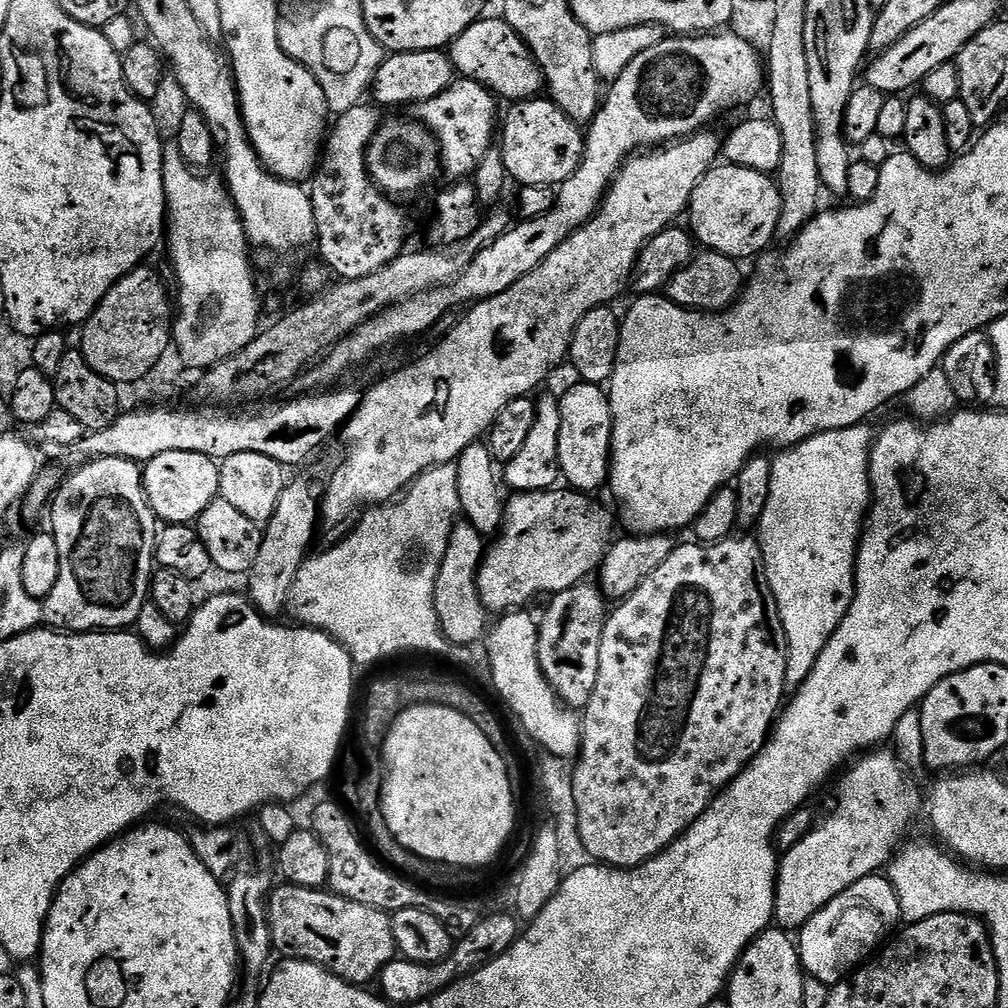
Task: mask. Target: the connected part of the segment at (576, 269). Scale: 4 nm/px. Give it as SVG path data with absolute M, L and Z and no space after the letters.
M701 130L695 136L677 140L667 146L657 147L655 150L645 151L643 154L633 155L625 160L616 179L613 180L611 188L604 193L600 209L584 223L584 227L577 230L570 238L566 238L566 242L562 242L562 246L558 246L558 250L554 250L554 254L550 254L550 258L546 258L537 268L530 270L530 274L526 274L518 282L514 282L514 286L510 286L510 290L471 305L461 315L458 324L453 329L450 329L439 341L440 345L433 352L428 352L421 360L416 360L413 364L408 364L405 368L400 368L397 372L390 373L385 380L378 381L369 392L365 391L360 405L356 407L356 412L349 417L347 423L342 428L342 436L348 439L348 457L333 470L328 484L326 480L326 487L323 489L323 497L319 506L319 519L322 521L322 528L332 532L335 528L342 527L343 524L349 523L348 525L351 525L367 509L393 503L407 489L408 485L415 482L424 472L429 472L431 468L437 468L443 464L450 464L459 460L461 454L466 450L466 446L477 443L487 433L488 429L492 427L494 418L498 418L499 412L507 404L514 402L514 398L531 397L533 395L532 391L563 360L565 363L572 346L572 336L576 333L578 322L582 322L582 318L590 310L611 305L613 303L611 300L623 288L626 288L626 285L632 279L632 271L636 265L636 259L640 256L645 242L657 236L662 230L673 227L679 221L676 219L679 216L683 217L687 213L688 203L692 200L692 195L698 186L698 182L717 163L721 152L721 137L719 135L716 137L712 130Z

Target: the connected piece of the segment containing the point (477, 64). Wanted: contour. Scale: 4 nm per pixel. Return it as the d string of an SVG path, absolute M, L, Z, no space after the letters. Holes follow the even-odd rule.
M481 18L475 20L458 38L450 45L450 59L453 69L463 79L473 80L492 90L492 95L501 101L519 102L531 100L536 92L545 87L544 75L532 57L532 51L526 46L511 26L502 18L488 20ZM504 99L504 100L503 100Z

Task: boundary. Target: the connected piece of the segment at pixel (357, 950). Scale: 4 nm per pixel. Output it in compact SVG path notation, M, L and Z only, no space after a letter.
M284 882L273 887L268 898L268 925L272 946L281 957L308 960L322 966L348 984L368 986L380 971L397 959L392 937L392 917L380 908L350 902L331 890L303 888Z

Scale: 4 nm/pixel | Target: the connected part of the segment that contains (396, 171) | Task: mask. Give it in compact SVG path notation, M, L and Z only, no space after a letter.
M409 120L381 123L368 144L368 174L381 192L393 198L401 198L407 192L422 191L442 172L440 147L436 145L436 139L423 124Z

